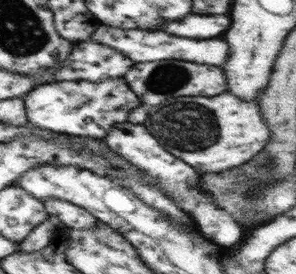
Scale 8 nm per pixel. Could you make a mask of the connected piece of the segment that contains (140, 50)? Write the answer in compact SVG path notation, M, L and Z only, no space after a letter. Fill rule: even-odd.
M98 26L94 34L90 36L92 42L116 48L124 56L128 56L134 62L152 62L152 60L186 60L186 62L198 62L198 64L212 64L220 66L228 58L228 44L224 40L192 40L192 38L178 38L170 36L166 32L148 32L148 30L120 30L120 28L108 28Z

